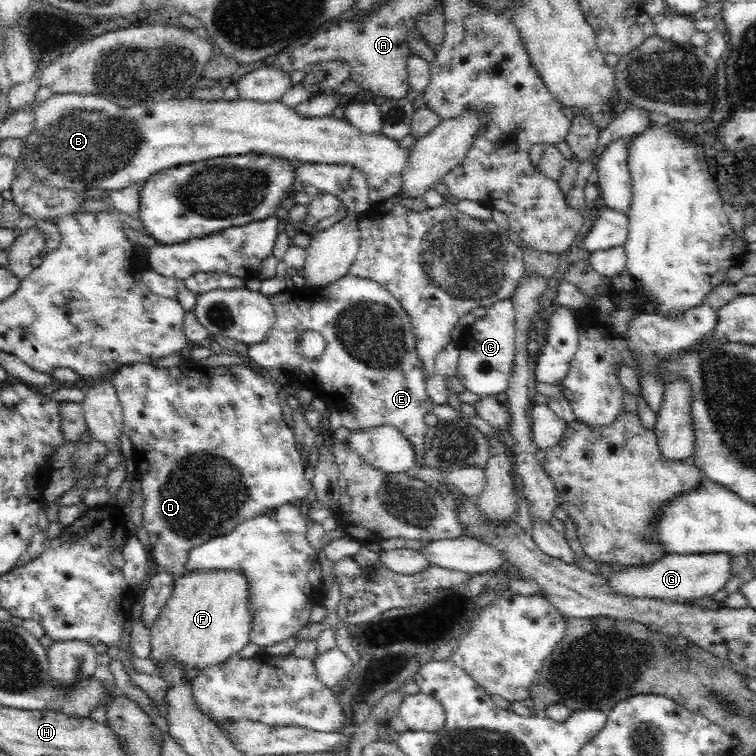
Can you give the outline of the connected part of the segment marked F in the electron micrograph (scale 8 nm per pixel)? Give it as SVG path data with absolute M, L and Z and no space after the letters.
M194 572L180 576L174 582L172 596L158 618L149 626L150 635L150 662L156 668L155 674L162 673L166 662L181 670L202 670L210 666L218 666L228 662L249 643L251 618L247 609L247 584L245 578L233 572Z

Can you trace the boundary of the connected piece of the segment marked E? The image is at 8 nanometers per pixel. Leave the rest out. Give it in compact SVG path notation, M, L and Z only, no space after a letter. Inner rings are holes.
M350 274L323 290L284 290L268 298L274 307L276 321L266 342L248 345L247 357L251 362L260 369L278 368L300 382L301 389L312 390L314 399L319 399L326 407L323 417L328 420L329 435L342 426L352 433L391 426L399 430L413 447L416 466L425 466L424 440L429 426L424 423L424 416L435 403L427 394L428 371L418 353L413 321L398 300L378 282ZM304 330L320 332L326 340L324 354L318 360L306 360L299 353L298 336Z

